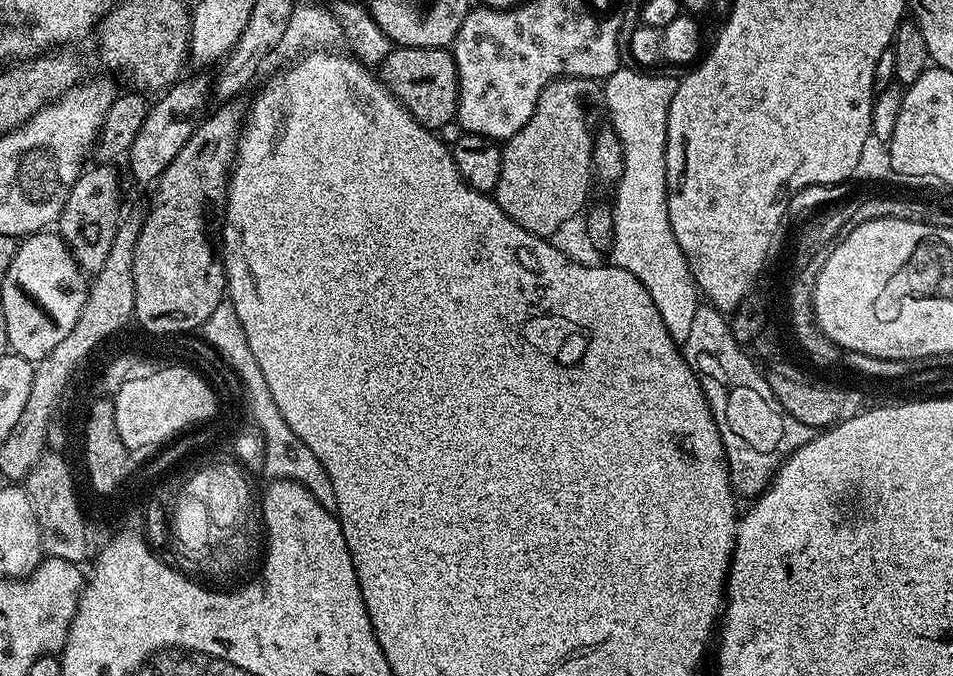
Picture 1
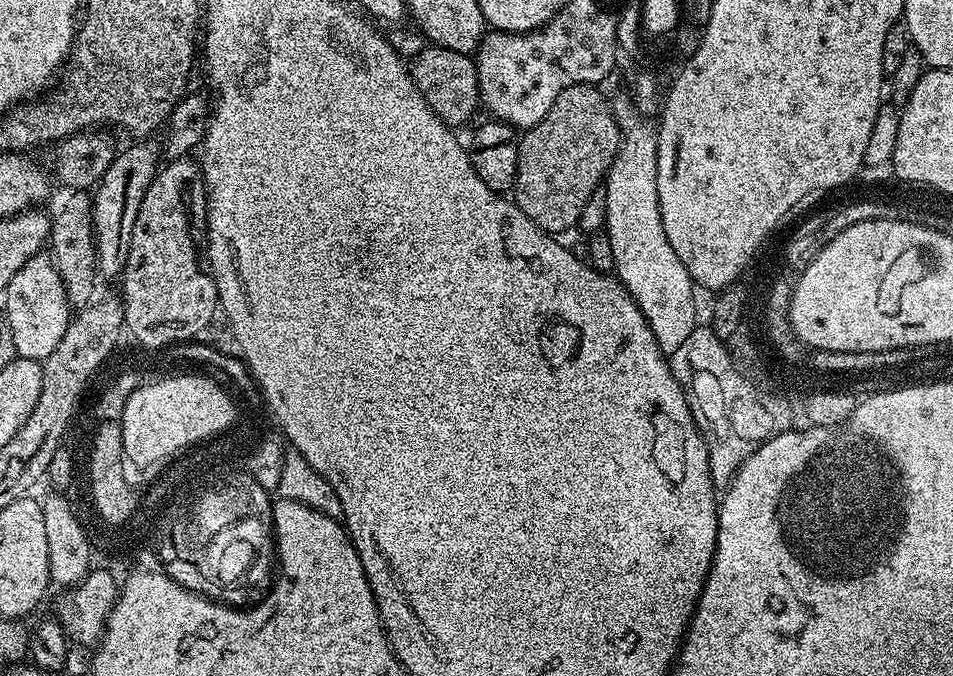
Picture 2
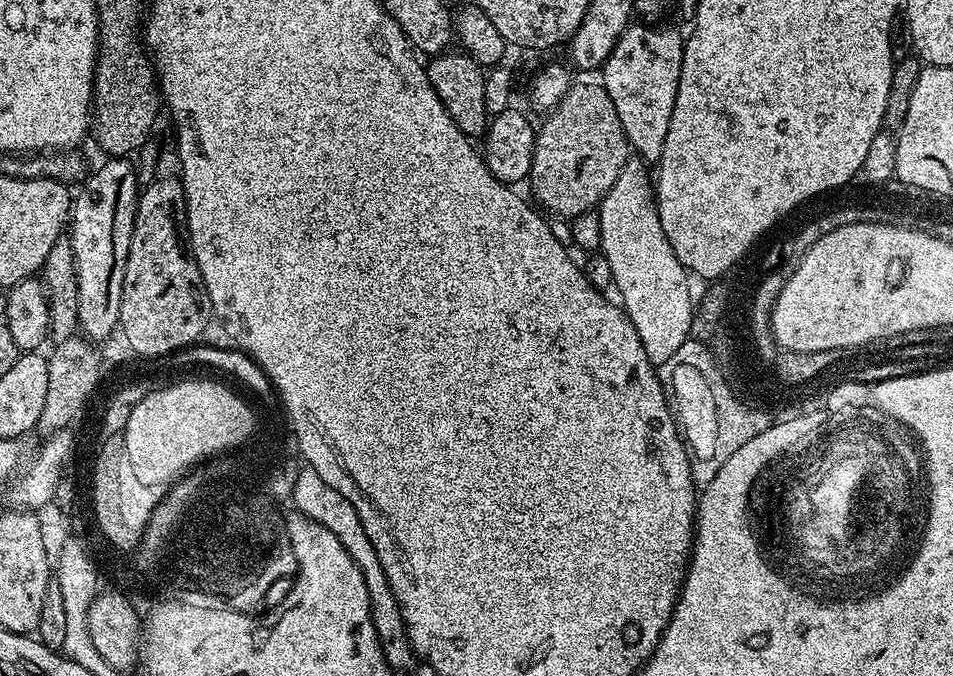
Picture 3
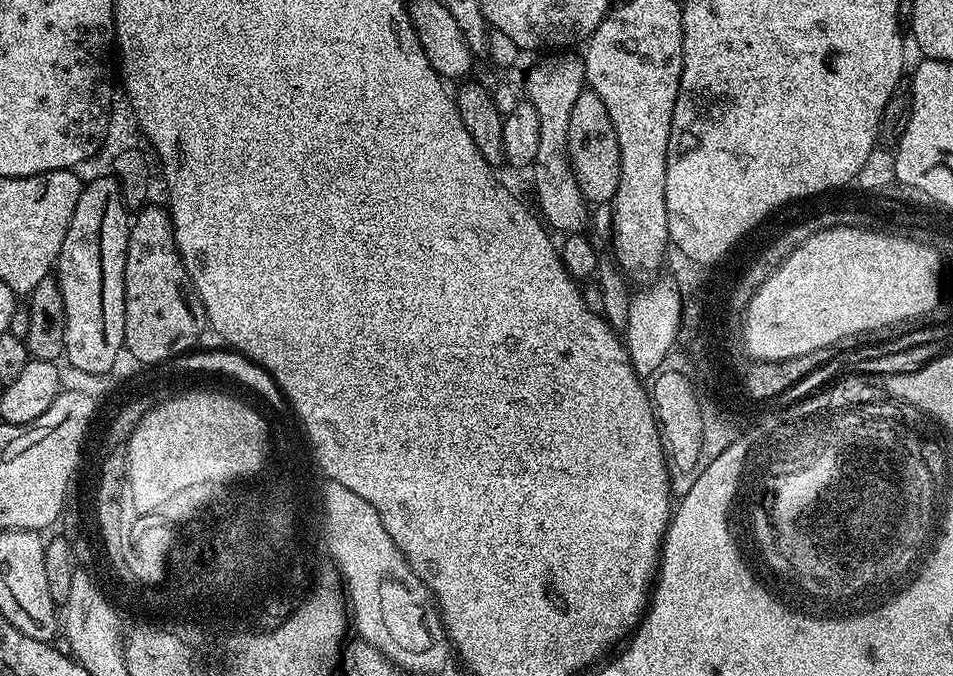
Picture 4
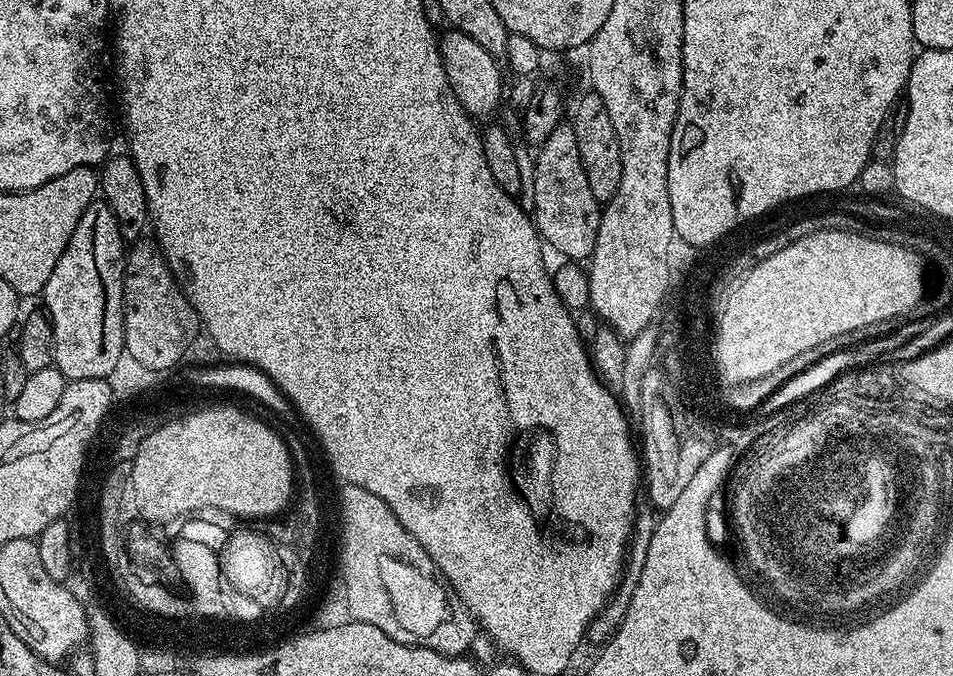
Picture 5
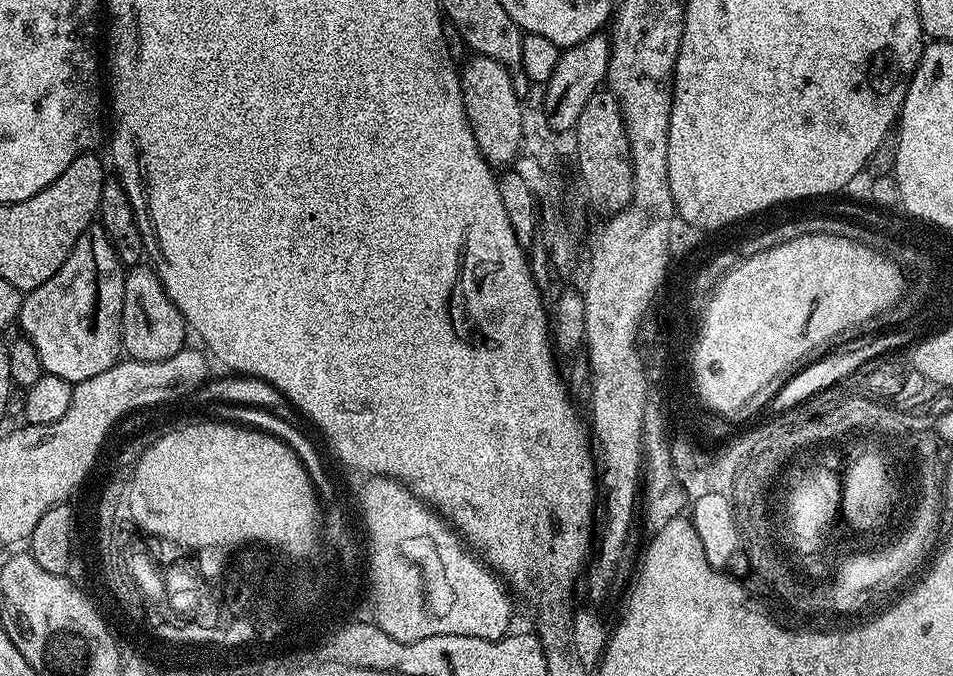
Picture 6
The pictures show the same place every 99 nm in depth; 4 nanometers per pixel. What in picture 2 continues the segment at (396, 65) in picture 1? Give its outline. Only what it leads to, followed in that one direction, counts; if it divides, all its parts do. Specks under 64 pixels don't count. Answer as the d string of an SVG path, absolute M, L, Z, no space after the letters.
M426 46L417 56L410 60L412 80L418 86L420 96L426 98L428 109L434 110L445 125L464 124L476 108L481 107L480 87L478 86L478 70L472 56L458 54L458 50Z

